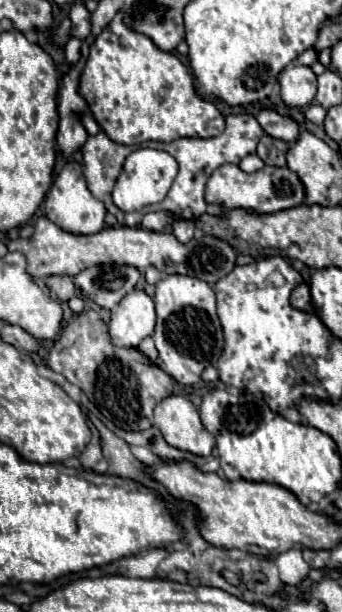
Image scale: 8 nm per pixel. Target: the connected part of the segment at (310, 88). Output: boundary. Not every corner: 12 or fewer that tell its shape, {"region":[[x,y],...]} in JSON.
{"region":[[287,66],[281,76],[281,100],[305,108],[317,92],[309,66]]}

